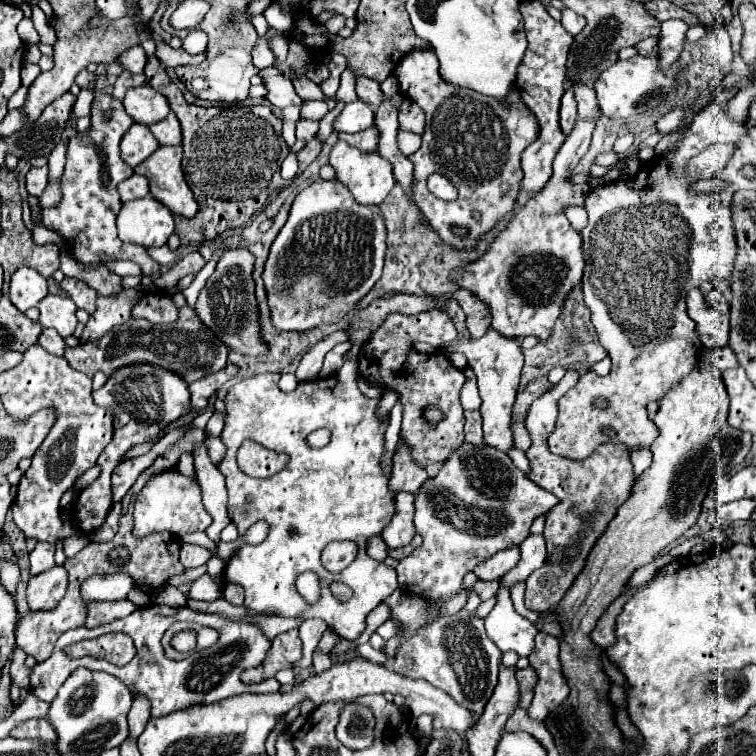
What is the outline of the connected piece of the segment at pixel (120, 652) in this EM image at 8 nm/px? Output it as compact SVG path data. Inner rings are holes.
M106 634L88 642L78 642L72 644L64 650L72 658L82 658L82 656L92 656L92 658L104 658L116 666L126 666L134 658L134 644L132 640L122 634Z

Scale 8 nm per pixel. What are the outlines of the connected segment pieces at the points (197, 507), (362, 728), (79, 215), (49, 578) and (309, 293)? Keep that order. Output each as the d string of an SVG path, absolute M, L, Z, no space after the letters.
M174 466L162 474L152 476L134 500L134 536L142 538L152 532L172 532L182 536L186 532L203 532L210 526L210 514L206 512L200 496L200 484L196 478L180 474Z
M350 702L346 708L342 708L336 724L336 734L346 748L352 750L364 750L372 746L374 742L374 714L368 706Z
M104 92L96 94L92 106L94 114L90 130L84 136L70 138L68 142L66 168L62 176L62 202L56 208L42 210L44 226L60 232L60 236L68 242L72 256L84 264L100 262L100 254L104 252L116 260L134 260L142 266L146 276L158 276L160 266L150 260L146 248L122 242L116 234L116 216L122 208L116 186L134 174L134 170L120 158L118 144L134 120L126 114L120 100Z
M54 566L44 574L30 576L26 598L30 610L50 610L54 608L66 592L66 570Z
M316 180L302 190L290 210L288 222L270 246L262 280L268 296L272 324L278 330L306 330L316 324L340 322L372 290L382 276L386 252L386 226L378 206L362 206L338 180Z

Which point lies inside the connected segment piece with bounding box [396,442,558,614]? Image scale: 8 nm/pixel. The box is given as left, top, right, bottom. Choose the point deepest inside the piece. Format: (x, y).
(479, 503)

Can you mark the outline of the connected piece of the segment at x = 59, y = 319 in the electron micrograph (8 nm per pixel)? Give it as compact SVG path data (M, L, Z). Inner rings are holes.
M60 294L60 296L46 296L44 300L40 300L38 304L38 310L40 310L40 318L38 322L44 326L44 328L54 328L62 338L74 334L76 330L76 304Z

